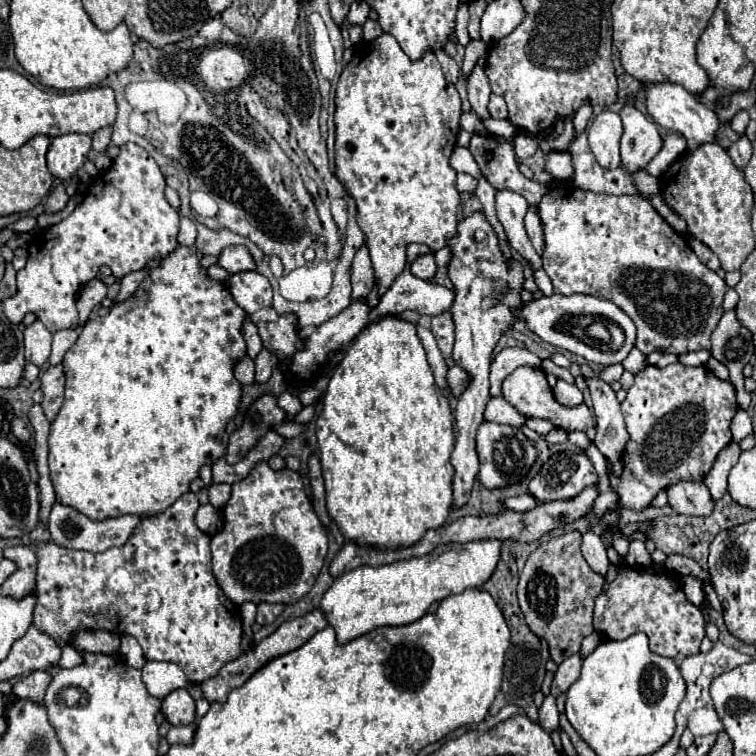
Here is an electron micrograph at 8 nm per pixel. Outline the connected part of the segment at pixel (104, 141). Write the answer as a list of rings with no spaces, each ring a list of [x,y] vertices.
[[[101,128],[93,134],[93,150],[95,152],[105,152],[111,144],[111,128]]]

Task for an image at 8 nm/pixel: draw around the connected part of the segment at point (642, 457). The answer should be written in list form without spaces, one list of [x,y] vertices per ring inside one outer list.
[[[669,364],[667,368],[647,366],[645,370],[635,374],[635,384],[627,390],[627,398],[621,402],[621,410],[625,416],[629,442],[627,456],[623,454],[623,476],[613,478],[611,484],[619,492],[619,506],[641,510],[649,506],[659,490],[679,480],[703,480],[703,476],[711,470],[717,452],[731,442],[731,420],[737,414],[739,406],[735,400],[735,388],[731,382],[717,378],[707,366],[683,366]]]

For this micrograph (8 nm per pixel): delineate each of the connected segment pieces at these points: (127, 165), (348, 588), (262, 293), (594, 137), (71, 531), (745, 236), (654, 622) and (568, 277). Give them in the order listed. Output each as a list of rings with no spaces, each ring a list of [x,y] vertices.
[[[129,142],[121,146],[121,152],[113,160],[113,166],[93,182],[89,194],[85,194],[81,204],[63,222],[49,228],[43,236],[37,234],[31,240],[27,266],[17,272],[17,294],[3,300],[1,310],[13,324],[19,324],[27,312],[33,312],[51,332],[73,328],[77,324],[77,292],[97,276],[103,264],[107,264],[113,270],[115,278],[141,270],[147,262],[163,258],[177,248],[177,232],[179,214],[171,208],[171,204],[165,198],[165,178],[157,162],[149,156],[145,148]]]
[[[479,540],[479,542],[467,542],[467,544],[441,544],[433,552],[421,558],[409,558],[399,560],[387,566],[361,566],[349,574],[343,574],[335,580],[335,584],[325,592],[321,600],[321,610],[325,612],[329,624],[337,632],[337,642],[345,644],[361,634],[367,634],[381,626],[405,626],[415,620],[419,620],[427,608],[433,602],[441,602],[453,594],[461,594],[467,588],[479,588],[483,586],[495,572],[497,562],[501,558],[501,540]]]
[[[239,272],[227,280],[229,292],[235,302],[247,312],[253,314],[261,308],[271,306],[271,284],[259,272]]]
[[[603,110],[597,114],[587,130],[589,146],[603,168],[619,168],[619,138],[621,138],[621,118],[615,112]]]
[[[55,504],[49,516],[49,532],[53,536],[53,542],[63,548],[73,550],[87,550],[87,552],[105,552],[113,546],[123,546],[135,532],[137,524],[147,518],[145,514],[123,514],[119,518],[107,518],[107,520],[89,520],[87,516],[79,514],[71,506]]]
[[[703,144],[697,150],[681,154],[661,176],[661,196],[667,206],[687,222],[687,232],[709,246],[721,260],[725,272],[739,270],[747,256],[755,250],[751,230],[753,192],[727,150],[719,144]]]
[[[621,566],[615,580],[595,598],[593,626],[597,632],[607,632],[609,640],[625,640],[631,634],[645,632],[653,654],[665,658],[693,656],[703,640],[703,612],[691,604],[681,584],[665,570],[637,570]]]
[[[561,186],[561,188],[551,188],[539,202],[539,216],[545,228],[545,252],[541,256],[543,260],[543,270],[547,272],[547,276],[551,278],[555,292],[569,296],[569,294],[591,294],[597,298],[607,298],[613,304],[617,304],[623,312],[627,312],[627,316],[635,322],[637,326],[637,348],[649,356],[655,350],[663,350],[667,348],[671,354],[685,354],[685,352],[693,352],[693,350],[709,350],[711,348],[711,334],[717,328],[721,316],[723,316],[723,296],[727,290],[727,284],[723,278],[719,278],[715,272],[711,272],[689,248],[689,244],[657,214],[657,210],[649,204],[649,200],[641,198],[639,194],[635,196],[609,196],[609,194],[595,194],[595,192],[587,192],[575,186]]]

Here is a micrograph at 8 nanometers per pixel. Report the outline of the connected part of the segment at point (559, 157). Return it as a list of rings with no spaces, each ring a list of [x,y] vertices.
[[[551,152],[547,156],[545,170],[551,174],[551,178],[569,182],[573,178],[573,174],[575,174],[573,162],[571,162],[571,154],[569,152]]]

